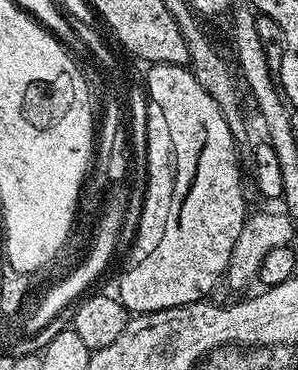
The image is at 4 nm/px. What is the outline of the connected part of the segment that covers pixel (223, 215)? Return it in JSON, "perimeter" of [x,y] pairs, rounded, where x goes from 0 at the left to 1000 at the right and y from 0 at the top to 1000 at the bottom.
{"perimeter":[[[537,168],[500,181],[490,200],[483,235],[490,241],[493,268],[493,389],[490,430],[490,481],[483,478],[487,524],[480,530],[477,581],[466,589],[466,605],[450,638],[446,654],[430,668],[436,689],[423,697],[423,722],[409,730],[409,743],[396,751],[396,784],[389,803],[426,843],[453,849],[507,849],[537,843],[550,832],[591,832],[617,822],[674,816],[718,784],[718,770],[748,759],[758,727],[768,719],[768,697],[779,692],[779,676],[792,662],[795,641],[805,632],[809,611],[822,605],[832,586],[826,568],[826,535],[812,527],[812,470],[799,462],[799,416],[792,386],[725,270],[671,238],[671,216],[658,216],[651,197],[624,178],[581,178],[560,168]]]}

